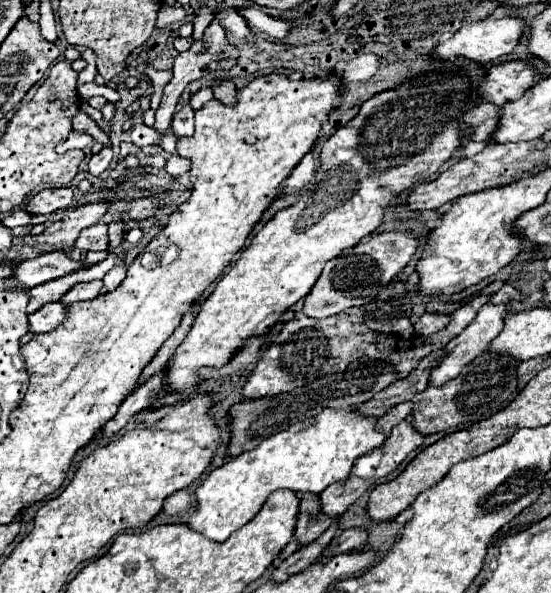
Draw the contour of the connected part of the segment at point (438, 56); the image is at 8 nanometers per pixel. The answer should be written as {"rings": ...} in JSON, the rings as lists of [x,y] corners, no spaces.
{"rings":[[[485,18],[485,20],[479,20],[479,22],[473,22],[473,24],[467,24],[463,26],[459,32],[455,32],[451,38],[443,40],[431,54],[431,58],[435,60],[457,60],[457,58],[467,58],[467,60],[475,60],[479,64],[487,64],[487,62],[493,62],[497,60],[499,56],[505,56],[509,54],[519,38],[521,38],[521,32],[523,32],[523,26],[525,26],[525,20],[521,18]]]}

